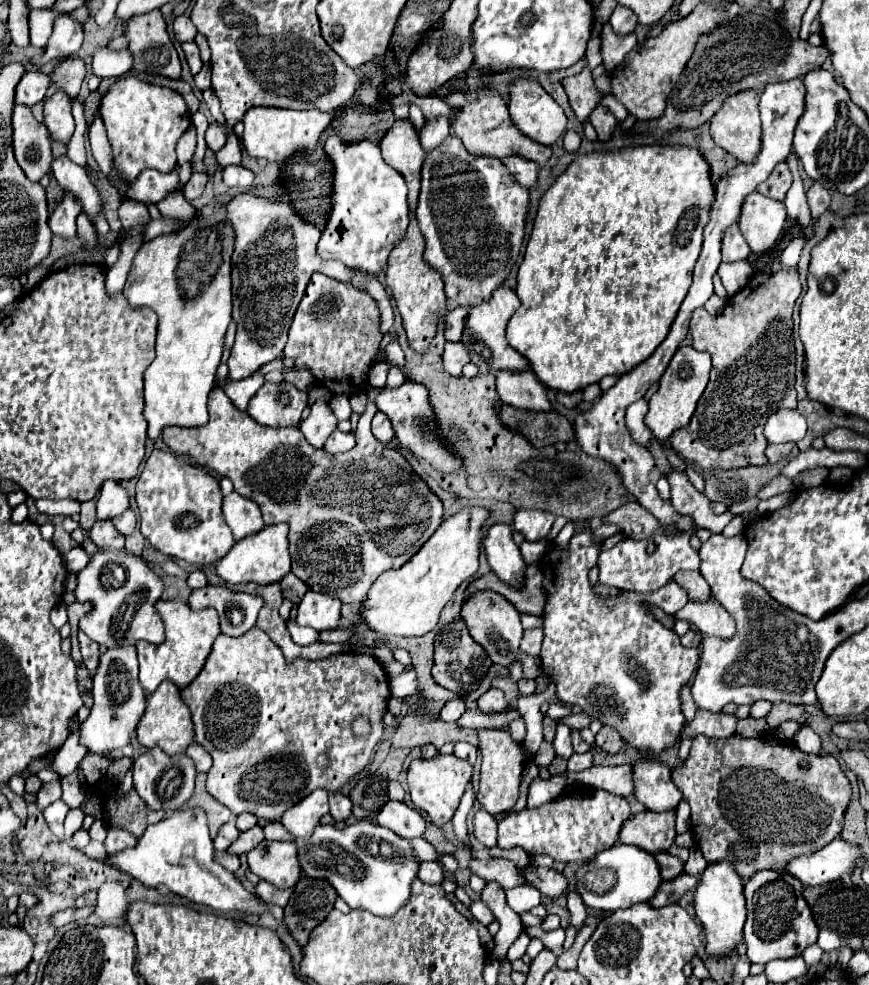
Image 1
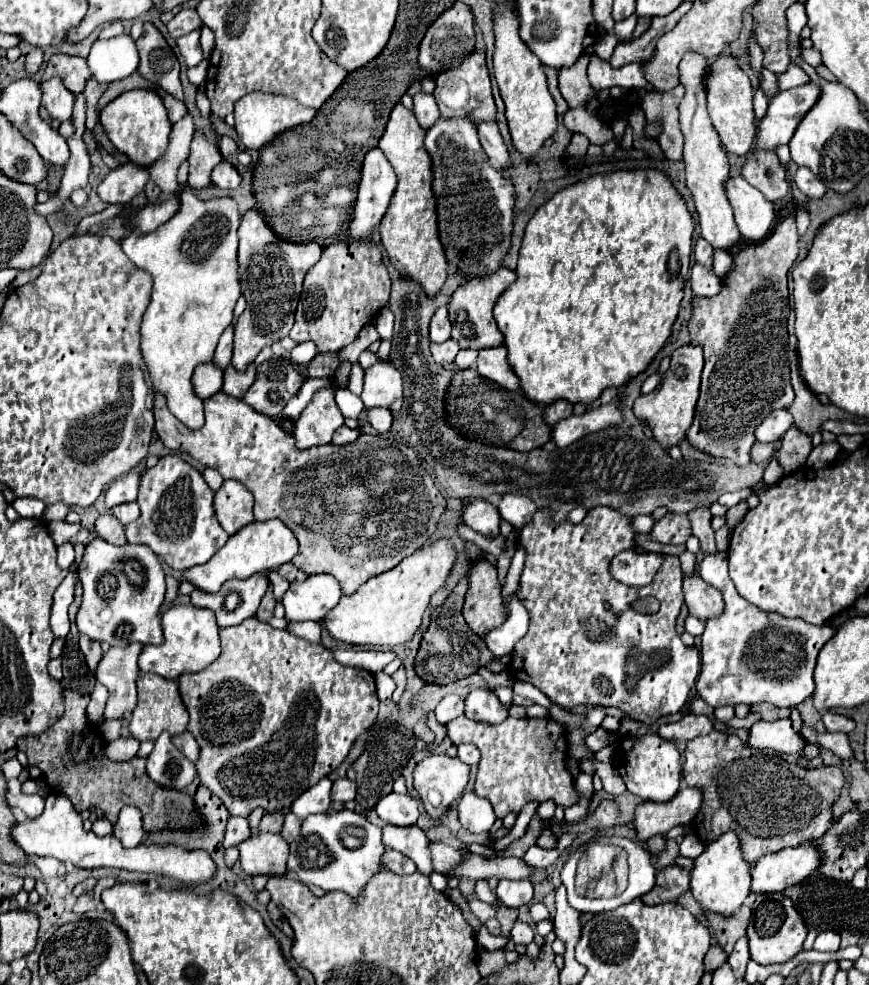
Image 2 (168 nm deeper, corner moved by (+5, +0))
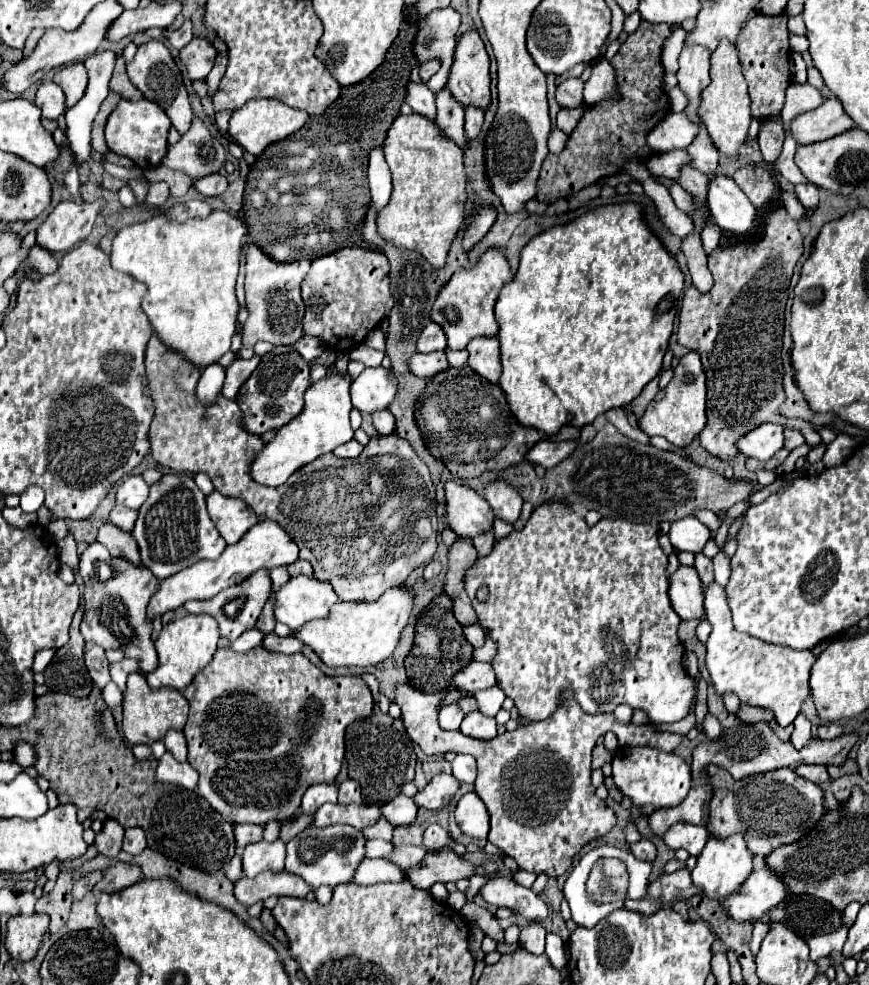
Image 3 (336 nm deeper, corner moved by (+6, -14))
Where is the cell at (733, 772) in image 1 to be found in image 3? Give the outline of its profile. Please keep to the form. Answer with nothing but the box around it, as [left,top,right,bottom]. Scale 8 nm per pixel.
[707,766,825,858]

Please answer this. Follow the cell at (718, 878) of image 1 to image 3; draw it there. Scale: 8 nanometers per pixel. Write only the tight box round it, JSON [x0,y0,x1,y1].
[691,834,753,900]

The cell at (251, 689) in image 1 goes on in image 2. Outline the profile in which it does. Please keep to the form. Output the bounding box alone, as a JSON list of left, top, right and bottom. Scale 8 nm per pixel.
[178,618,378,818]

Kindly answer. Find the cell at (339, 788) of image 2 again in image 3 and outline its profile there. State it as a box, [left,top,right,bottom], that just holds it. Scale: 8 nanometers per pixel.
[339,780,361,804]

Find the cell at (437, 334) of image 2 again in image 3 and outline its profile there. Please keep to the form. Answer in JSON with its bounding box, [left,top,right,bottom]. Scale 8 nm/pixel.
[417,322,447,352]

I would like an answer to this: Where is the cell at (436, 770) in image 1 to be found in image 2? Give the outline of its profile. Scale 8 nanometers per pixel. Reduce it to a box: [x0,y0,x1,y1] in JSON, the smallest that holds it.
[414,754,470,820]

